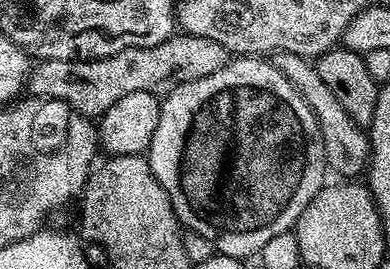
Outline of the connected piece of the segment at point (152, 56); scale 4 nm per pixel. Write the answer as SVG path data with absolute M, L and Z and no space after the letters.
M179 32L164 43L156 43L156 47L128 47L95 61L39 60L28 78L28 89L33 96L60 99L83 117L98 119L112 103L124 99L124 95L132 95L132 91L165 95L184 83L220 71L227 60L227 51L220 43Z

